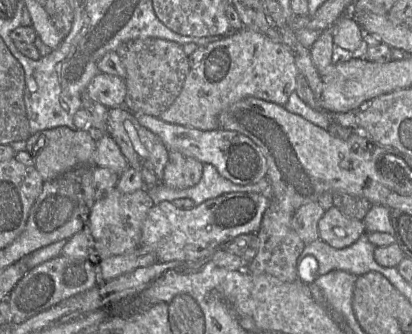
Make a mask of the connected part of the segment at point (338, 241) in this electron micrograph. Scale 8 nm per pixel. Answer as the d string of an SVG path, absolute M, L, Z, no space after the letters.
M335 206L326 210L318 222L318 239L336 249L352 245L365 232L362 220L345 216Z

